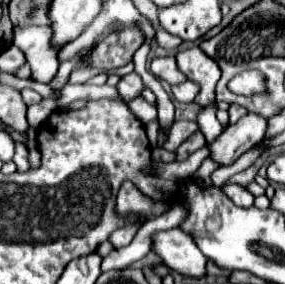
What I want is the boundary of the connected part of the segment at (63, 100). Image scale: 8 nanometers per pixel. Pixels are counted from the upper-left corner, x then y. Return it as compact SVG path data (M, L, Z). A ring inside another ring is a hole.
M68 84L66 88L62 88L62 92L58 92L58 106L68 106L70 102L82 100L82 98L120 98L120 94L116 92L114 86L88 86L88 84Z

